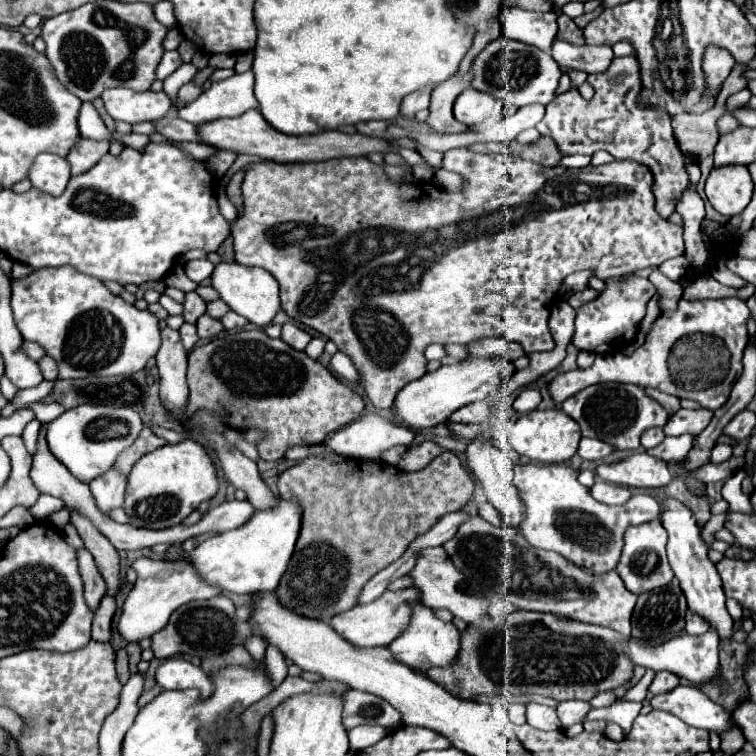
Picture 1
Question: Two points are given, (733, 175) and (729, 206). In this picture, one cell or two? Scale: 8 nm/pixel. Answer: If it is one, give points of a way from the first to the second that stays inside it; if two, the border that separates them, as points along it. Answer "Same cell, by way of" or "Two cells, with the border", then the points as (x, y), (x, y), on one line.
Same cell, by way of (727, 192)

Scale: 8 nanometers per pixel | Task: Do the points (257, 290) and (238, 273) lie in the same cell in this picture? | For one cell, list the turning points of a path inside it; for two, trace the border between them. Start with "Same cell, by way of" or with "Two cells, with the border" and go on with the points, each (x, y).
Same cell, by way of (244, 283)

